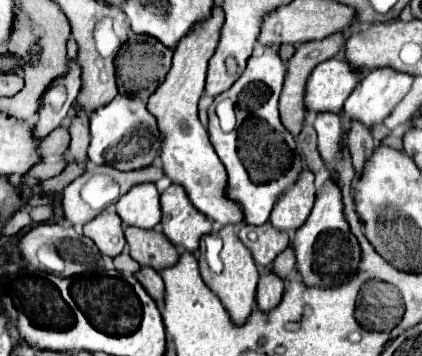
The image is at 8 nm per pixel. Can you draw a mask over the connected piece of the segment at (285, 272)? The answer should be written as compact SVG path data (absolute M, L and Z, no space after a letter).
M285 249L283 253L277 255L277 259L273 261L271 265L271 273L275 273L279 279L289 279L295 271L295 255L293 255L293 249Z

